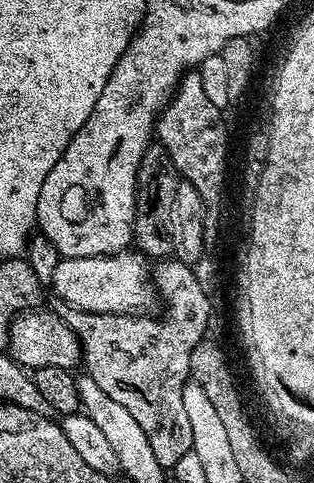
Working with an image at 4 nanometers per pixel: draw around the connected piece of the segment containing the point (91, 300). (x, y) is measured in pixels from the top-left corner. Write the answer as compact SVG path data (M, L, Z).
M137 252L87 256L86 258L61 258L55 264L51 285L66 307L96 314L144 315L155 302L155 287L146 259Z

